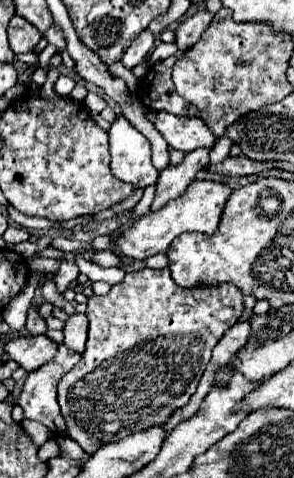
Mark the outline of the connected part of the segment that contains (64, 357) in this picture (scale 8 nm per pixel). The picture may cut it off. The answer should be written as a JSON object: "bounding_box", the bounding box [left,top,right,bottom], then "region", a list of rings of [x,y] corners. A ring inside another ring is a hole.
{"bounding_box":[16,345,80,435],"region":[[[60,345],[60,347],[58,347],[58,357],[54,357],[54,361],[42,365],[40,369],[32,371],[32,373],[26,377],[26,381],[24,381],[24,385],[22,385],[22,391],[20,391],[18,399],[16,399],[16,403],[24,409],[24,417],[26,417],[26,419],[32,419],[32,421],[44,423],[44,425],[52,431],[52,435],[64,435],[64,433],[66,433],[66,429],[64,429],[66,423],[64,423],[64,419],[62,419],[62,415],[60,415],[60,405],[58,405],[58,399],[56,399],[56,387],[58,387],[60,379],[62,379],[78,361],[80,361],[80,355],[78,355],[78,353],[74,353],[72,349],[66,349],[66,345]]]}

